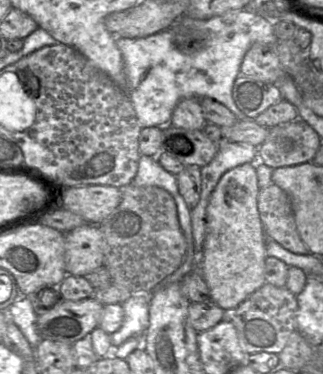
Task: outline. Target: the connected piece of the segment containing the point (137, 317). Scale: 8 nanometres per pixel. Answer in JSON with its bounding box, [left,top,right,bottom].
[111,291,151,349]

